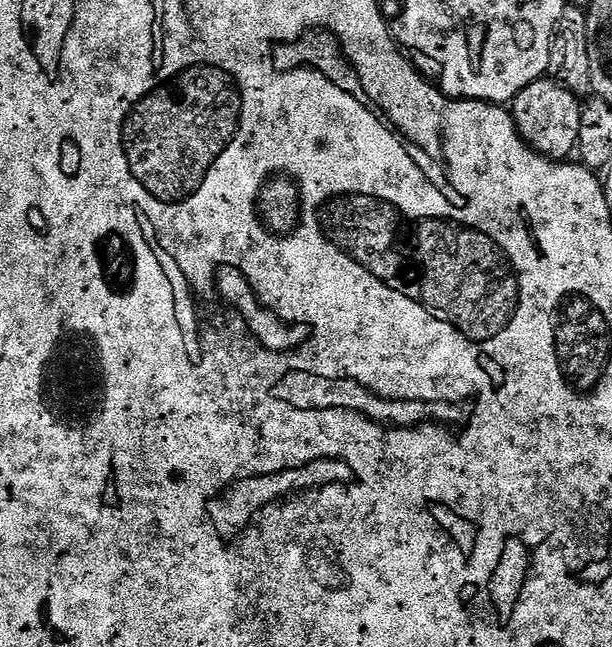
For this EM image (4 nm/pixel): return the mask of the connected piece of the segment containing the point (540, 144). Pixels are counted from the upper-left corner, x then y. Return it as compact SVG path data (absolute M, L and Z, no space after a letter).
M541 78L535 80L511 101L510 111L516 126L537 152L547 154L561 162L577 151L580 143L580 109L582 100L577 93L562 86L557 80Z

